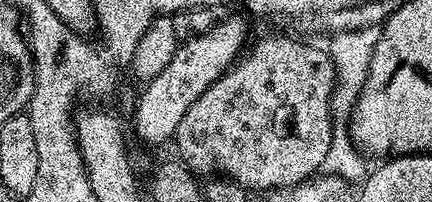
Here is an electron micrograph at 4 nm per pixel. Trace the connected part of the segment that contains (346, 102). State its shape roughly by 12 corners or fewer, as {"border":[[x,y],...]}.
{"border":[[379,29],[341,30],[329,52],[334,137],[323,169],[366,178],[368,158],[348,136]]}

